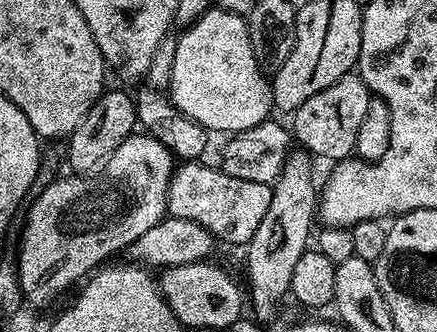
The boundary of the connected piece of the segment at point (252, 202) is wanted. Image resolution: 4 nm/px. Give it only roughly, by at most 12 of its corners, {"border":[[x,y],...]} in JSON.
{"border":[[184,162],[168,214],[243,247],[272,188]]}

